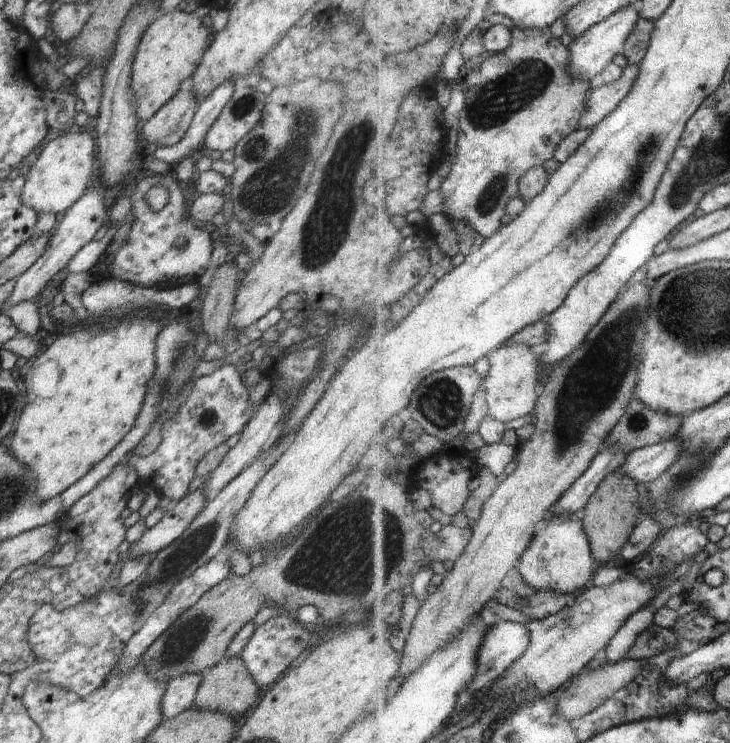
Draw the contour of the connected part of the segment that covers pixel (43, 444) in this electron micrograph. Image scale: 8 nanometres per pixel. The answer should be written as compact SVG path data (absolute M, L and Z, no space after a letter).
M150 317L135 320L125 320L116 328L109 330L103 329L102 332L88 332L88 330L78 330L72 334L64 334L57 340L54 340L50 346L43 348L41 352L33 358L28 364L28 372L25 370L26 394L28 395L28 403L24 406L21 414L16 420L14 426L14 438L10 442L9 454L24 467L31 471L31 474L37 480L37 488L35 489L35 500L38 503L47 502L50 498L60 495L70 486L73 486L78 480L81 480L98 462L101 462L114 448L124 439L124 436L134 427L136 418L142 409L145 400L148 384L155 374L155 341L161 327L157 321Z

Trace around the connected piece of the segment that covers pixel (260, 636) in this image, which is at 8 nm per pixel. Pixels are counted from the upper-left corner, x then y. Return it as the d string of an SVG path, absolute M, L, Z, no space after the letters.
M279 614L255 628L255 632L250 636L239 658L244 662L258 688L274 685L285 670L294 665L294 660L308 648L310 638L311 629L304 627L299 621L290 620L290 618Z

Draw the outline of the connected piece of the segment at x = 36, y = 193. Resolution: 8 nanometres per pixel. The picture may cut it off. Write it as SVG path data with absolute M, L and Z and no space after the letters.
M85 128L79 134L65 132L52 138L42 148L40 156L26 174L20 201L27 208L34 210L37 216L50 212L60 218L83 196L89 181L96 173L96 140L92 130Z

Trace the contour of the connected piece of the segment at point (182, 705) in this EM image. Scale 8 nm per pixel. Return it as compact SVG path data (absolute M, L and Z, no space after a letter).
M189 673L170 678L161 703L164 720L175 718L189 710L203 680L203 673Z

